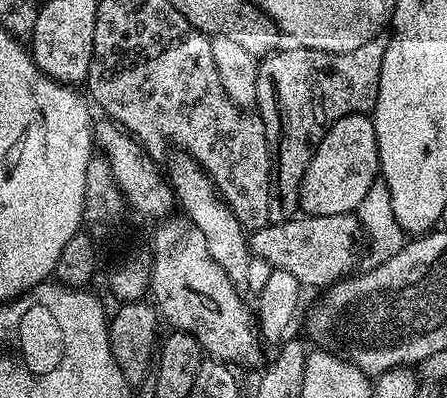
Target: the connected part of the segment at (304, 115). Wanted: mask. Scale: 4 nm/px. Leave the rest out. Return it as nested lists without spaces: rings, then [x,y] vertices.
[[[375,39],[364,43],[364,47],[356,47],[356,51],[343,53],[289,48],[279,48],[261,58],[256,75],[256,113],[264,123],[270,148],[268,215],[275,225],[299,216],[298,196],[308,150],[320,144],[323,135],[340,119],[353,113],[373,114],[386,41]]]

